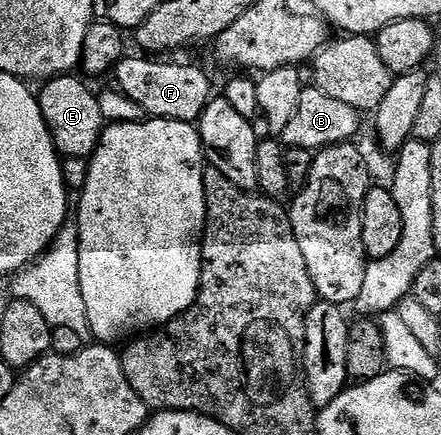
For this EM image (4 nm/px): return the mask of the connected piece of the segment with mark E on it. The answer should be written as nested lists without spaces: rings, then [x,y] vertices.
[[[61,76],[50,78],[38,90],[42,116],[52,133],[52,139],[57,151],[64,158],[78,156],[91,159],[93,152],[100,142],[101,132],[106,125],[105,118],[100,110],[97,91],[87,86],[89,83],[83,77]]]

